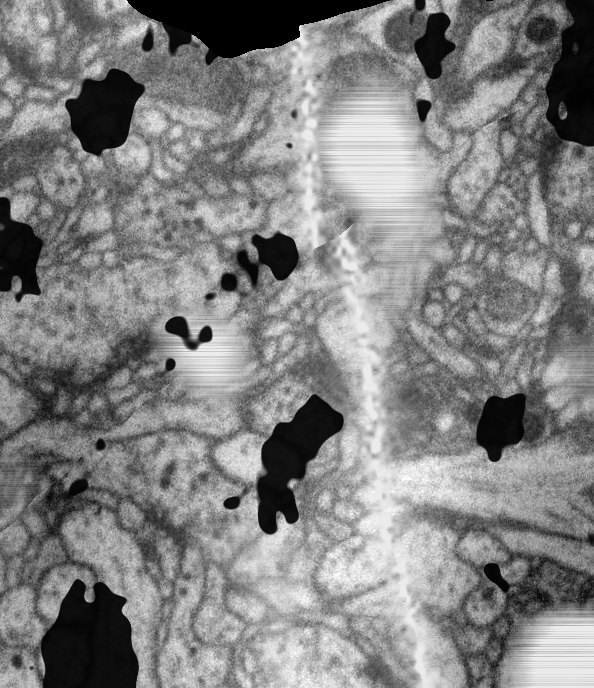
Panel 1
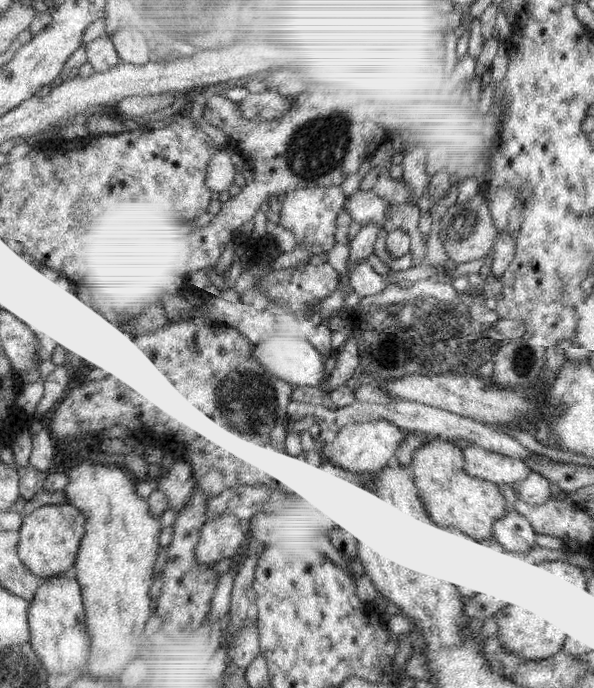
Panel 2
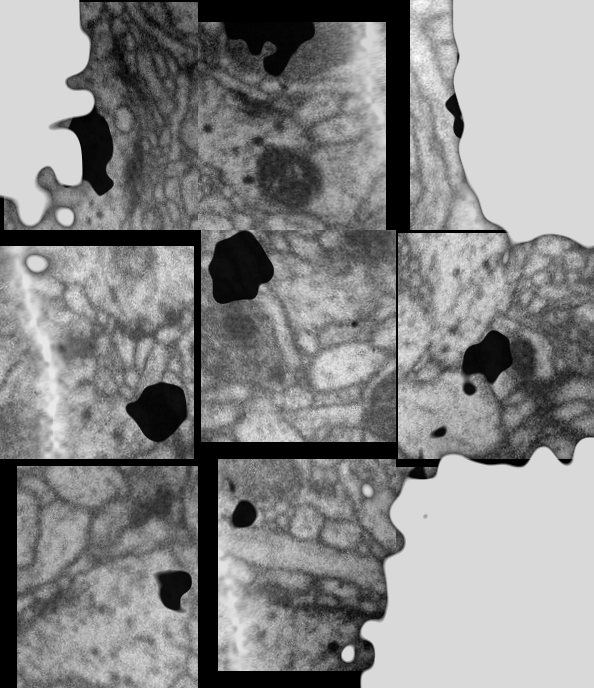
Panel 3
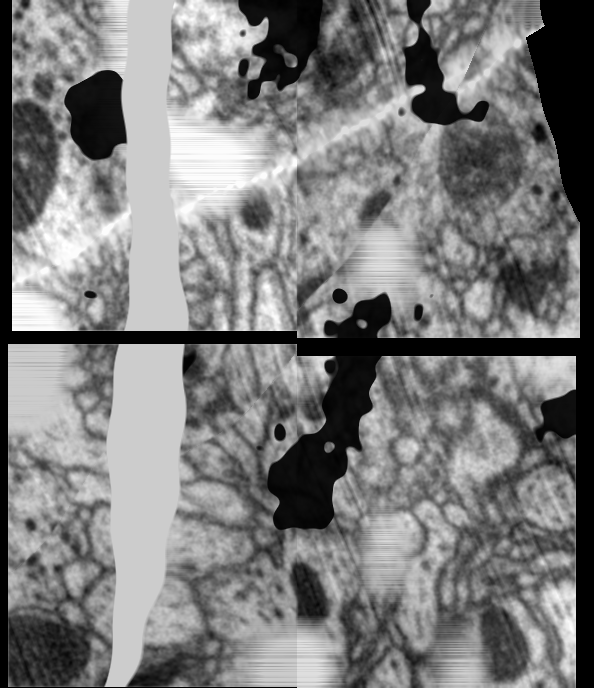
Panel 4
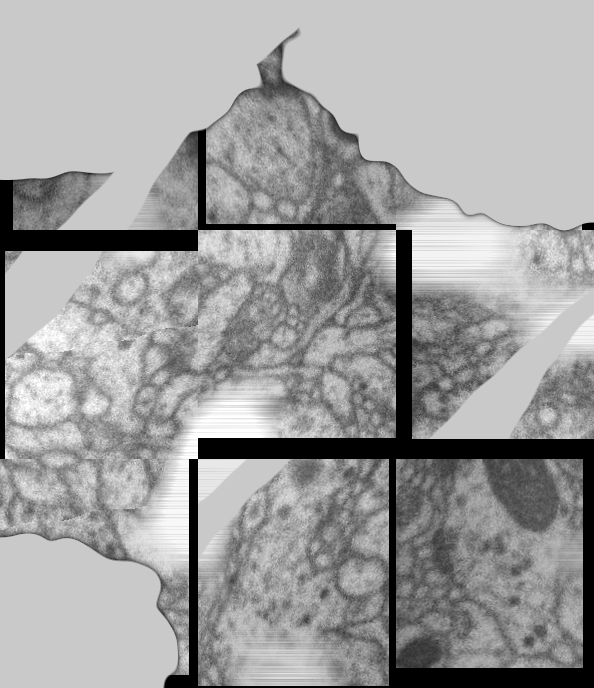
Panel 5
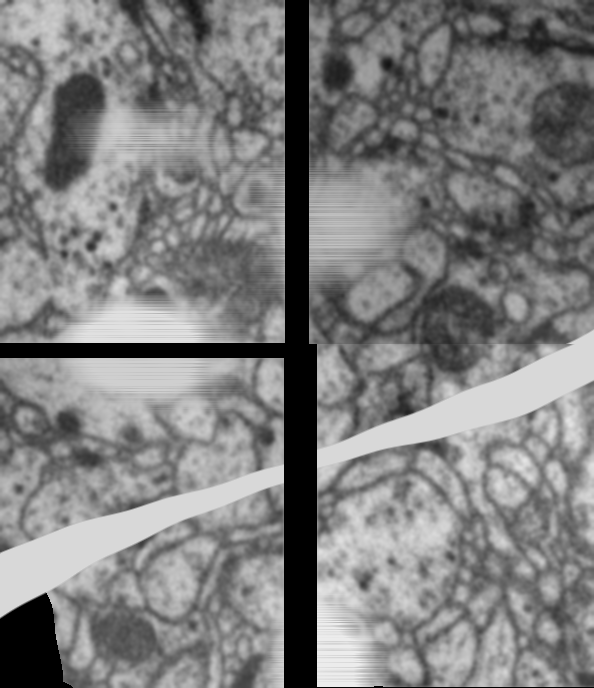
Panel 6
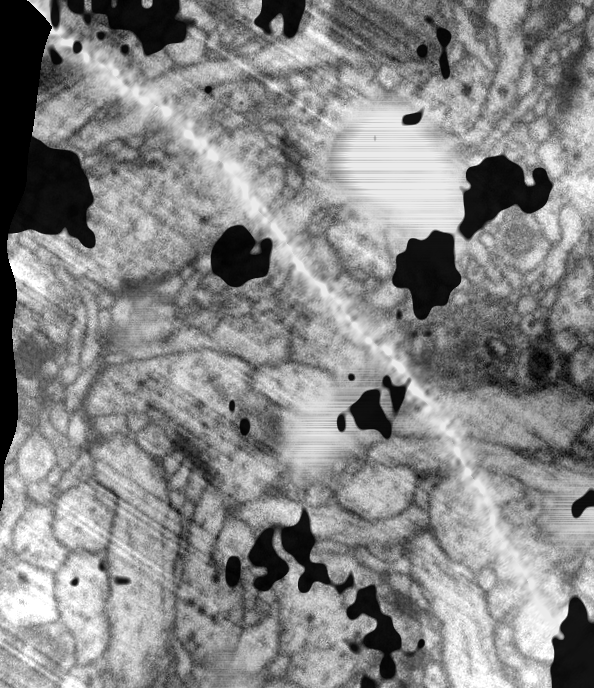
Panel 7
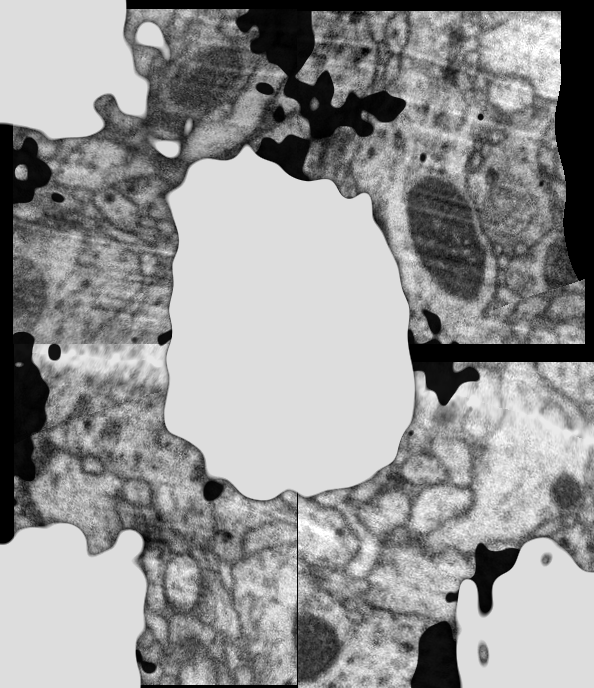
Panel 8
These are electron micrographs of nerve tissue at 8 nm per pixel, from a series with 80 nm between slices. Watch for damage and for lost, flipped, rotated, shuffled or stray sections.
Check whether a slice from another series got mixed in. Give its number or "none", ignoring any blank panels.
none

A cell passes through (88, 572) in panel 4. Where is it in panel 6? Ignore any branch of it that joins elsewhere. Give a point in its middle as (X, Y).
(176, 530)

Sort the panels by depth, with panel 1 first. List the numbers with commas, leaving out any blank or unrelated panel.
1, 7, 2, 3, 6, 5, 8, 4

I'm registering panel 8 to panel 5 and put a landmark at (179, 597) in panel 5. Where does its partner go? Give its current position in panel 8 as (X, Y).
(357, 587)

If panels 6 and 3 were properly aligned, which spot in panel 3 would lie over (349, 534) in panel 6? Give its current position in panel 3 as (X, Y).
(83, 610)

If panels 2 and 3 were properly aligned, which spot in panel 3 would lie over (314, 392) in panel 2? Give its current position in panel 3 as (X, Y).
(329, 396)

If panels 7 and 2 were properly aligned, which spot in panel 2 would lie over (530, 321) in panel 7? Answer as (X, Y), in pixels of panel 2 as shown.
(480, 306)

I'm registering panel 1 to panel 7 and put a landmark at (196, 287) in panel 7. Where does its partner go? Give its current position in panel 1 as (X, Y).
(141, 385)

